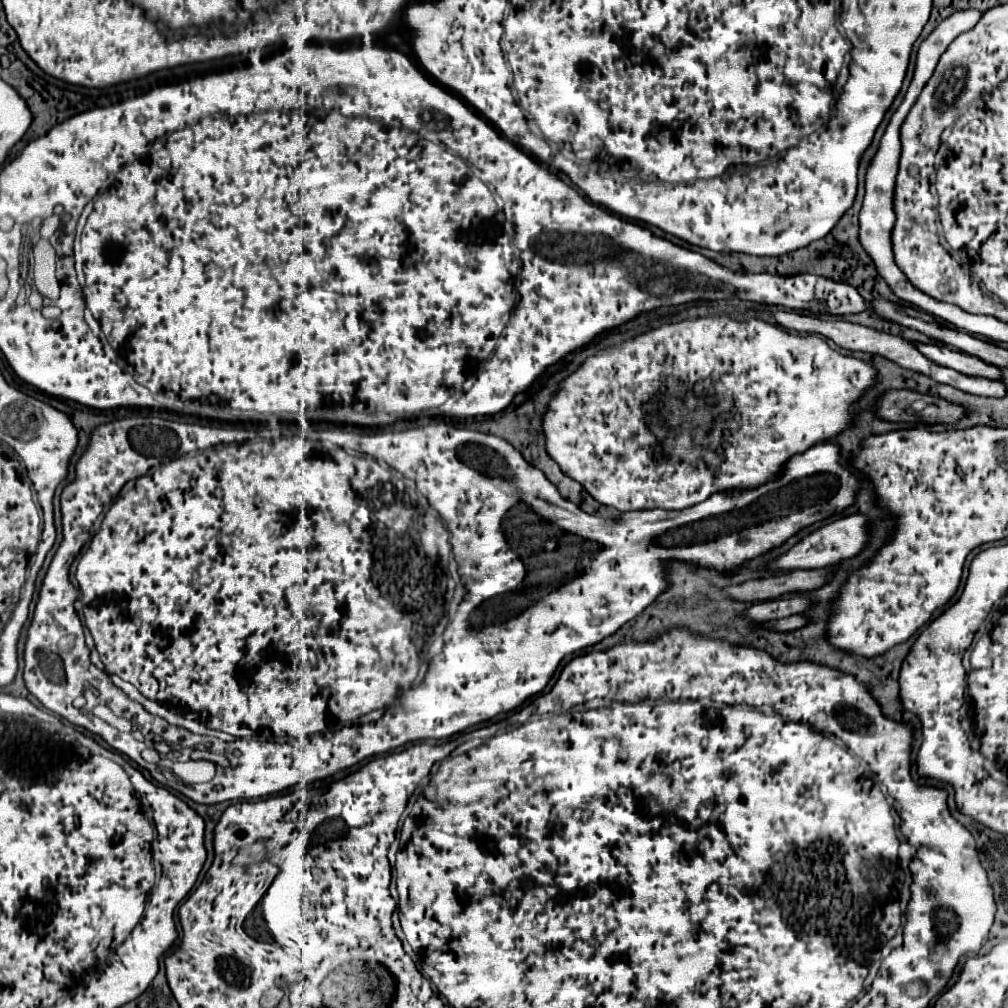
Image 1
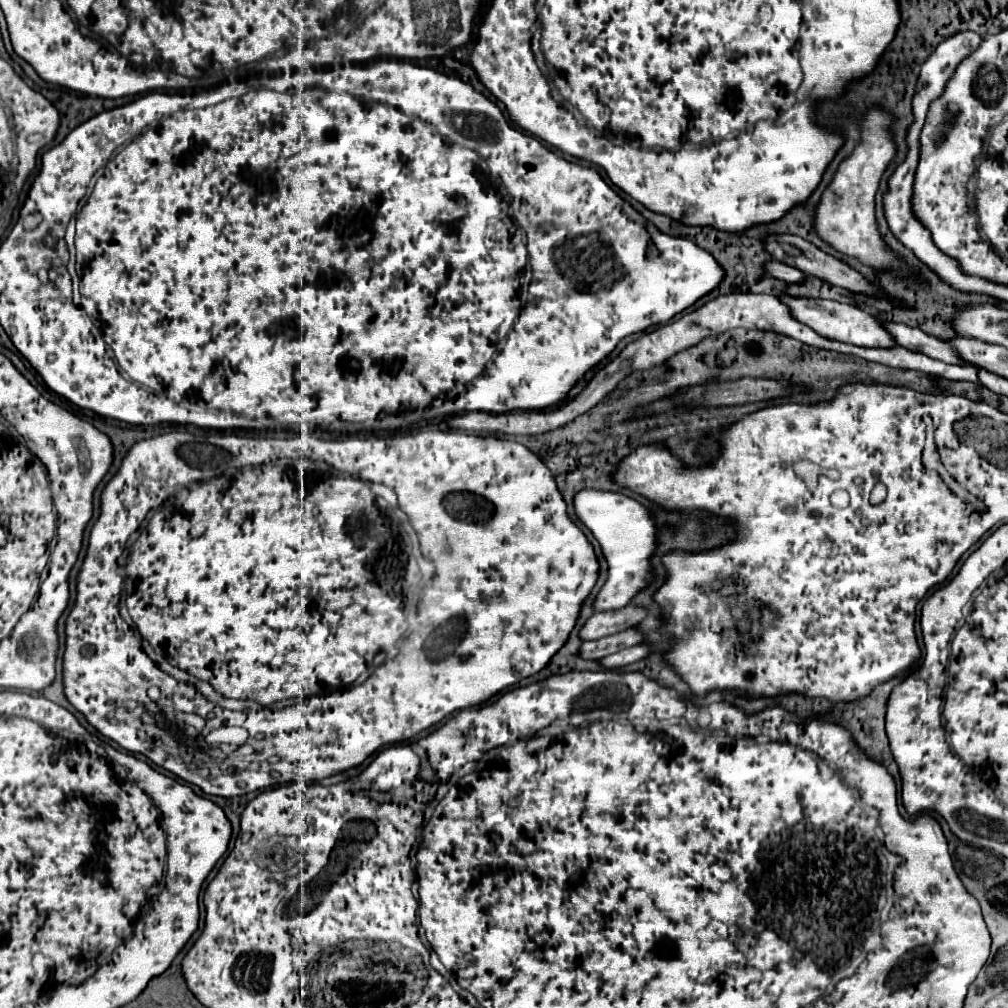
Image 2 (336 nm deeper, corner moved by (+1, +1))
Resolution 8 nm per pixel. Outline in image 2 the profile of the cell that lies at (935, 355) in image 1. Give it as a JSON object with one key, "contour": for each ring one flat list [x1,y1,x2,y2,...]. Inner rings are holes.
{"contour":[[781,297,791,309,793,309,793,317,797,317,797,321,809,325,813,331,821,333,823,337,835,339,835,341,843,341,849,345,857,345,857,347,869,347,869,349,893,349,897,347,897,341,893,339,893,335,883,327,883,323,853,307,853,305,845,305,845,303,837,303,837,301,823,301,823,299,791,299,791,297]]}

